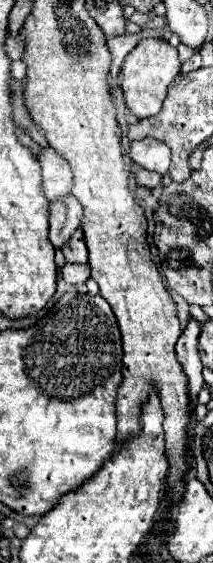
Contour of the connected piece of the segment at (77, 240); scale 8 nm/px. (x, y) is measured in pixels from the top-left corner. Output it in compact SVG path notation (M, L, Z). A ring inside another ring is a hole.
M79 230L77 234L73 234L69 244L65 244L65 248L61 248L61 252L65 254L67 262L85 264L87 262L87 246L85 246L85 240L83 240L83 232Z

